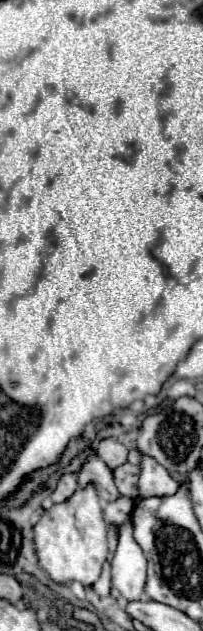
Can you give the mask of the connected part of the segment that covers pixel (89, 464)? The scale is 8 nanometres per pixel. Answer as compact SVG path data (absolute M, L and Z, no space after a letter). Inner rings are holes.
M91 454L85 458L85 462L81 464L81 470L77 472L77 484L83 488L87 486L89 482L95 482L97 486L97 492L103 500L115 500L119 498L119 492L113 484L113 474L111 474L111 468L97 456L97 454Z

